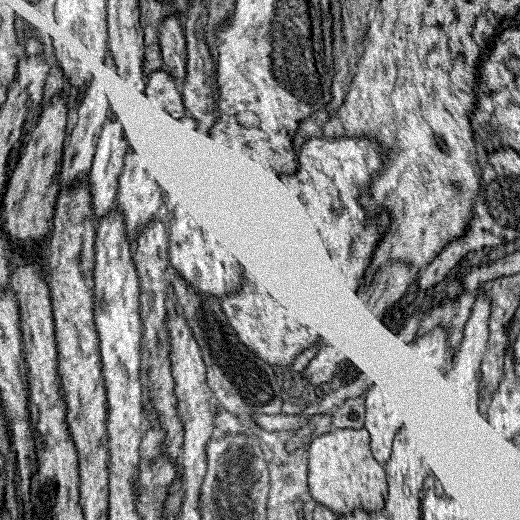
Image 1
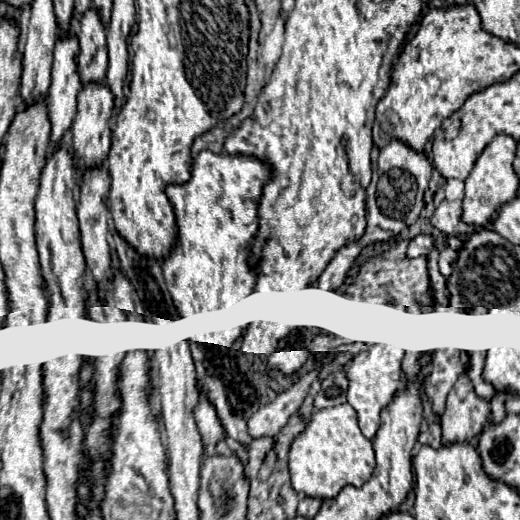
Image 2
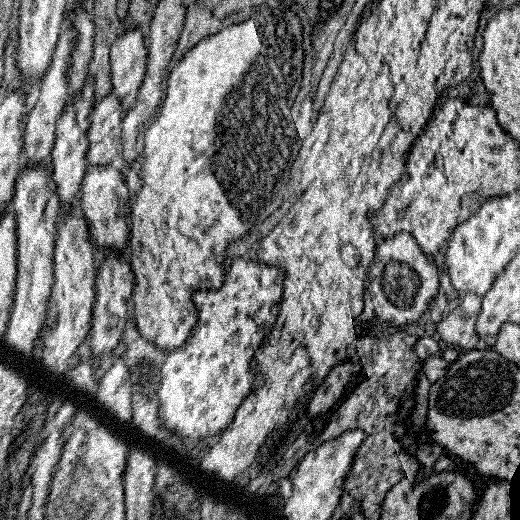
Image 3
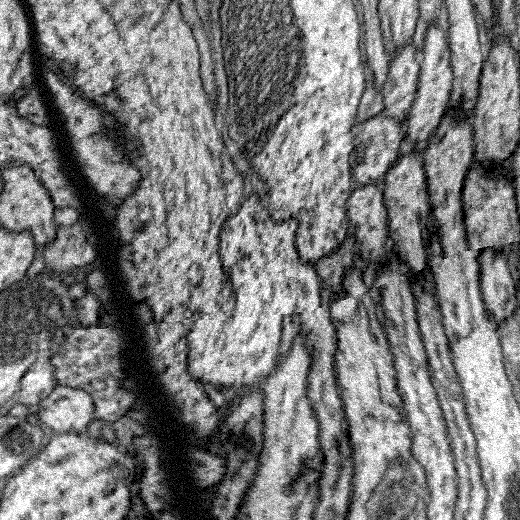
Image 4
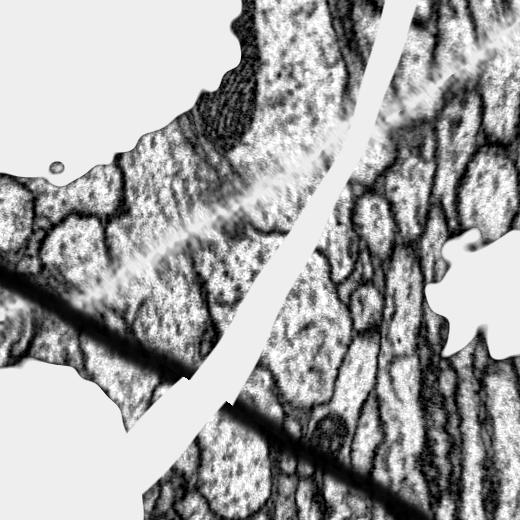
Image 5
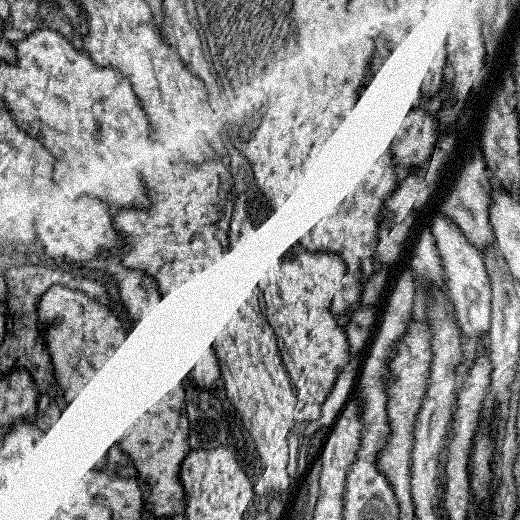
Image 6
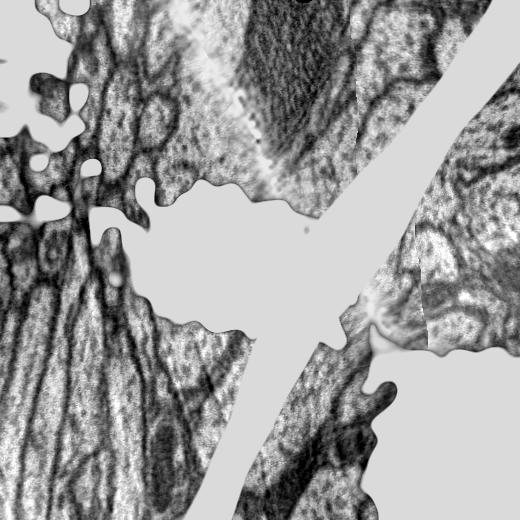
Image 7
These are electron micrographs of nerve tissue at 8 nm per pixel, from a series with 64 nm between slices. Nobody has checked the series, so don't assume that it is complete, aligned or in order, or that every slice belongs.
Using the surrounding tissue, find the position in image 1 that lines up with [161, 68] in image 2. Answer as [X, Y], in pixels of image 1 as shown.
[247, 82]

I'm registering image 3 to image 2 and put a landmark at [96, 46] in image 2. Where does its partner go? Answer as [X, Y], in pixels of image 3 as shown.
[105, 140]

